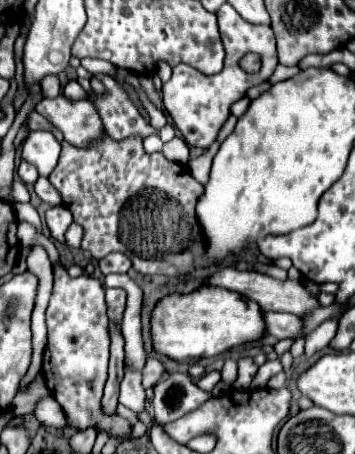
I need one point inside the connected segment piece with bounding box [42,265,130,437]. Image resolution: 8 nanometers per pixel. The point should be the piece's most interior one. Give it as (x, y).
(75, 367)

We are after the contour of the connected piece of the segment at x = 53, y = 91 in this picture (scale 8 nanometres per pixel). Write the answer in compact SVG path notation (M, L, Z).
M50 75L50 77L42 79L40 85L42 85L42 93L44 93L46 99L54 99L54 97L60 95L60 79L58 79L58 75Z

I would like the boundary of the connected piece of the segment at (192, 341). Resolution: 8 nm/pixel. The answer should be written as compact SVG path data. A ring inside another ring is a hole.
M200 287L192 293L172 293L162 297L152 309L152 349L178 363L194 363L202 357L220 355L242 343L260 339L266 333L260 307L228 289Z

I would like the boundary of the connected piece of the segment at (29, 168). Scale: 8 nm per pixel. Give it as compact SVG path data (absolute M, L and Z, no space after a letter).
M26 161L20 163L18 175L20 175L20 179L22 179L26 185L34 185L36 179L38 179L38 171L34 169L34 165L30 165L30 163L26 163Z

